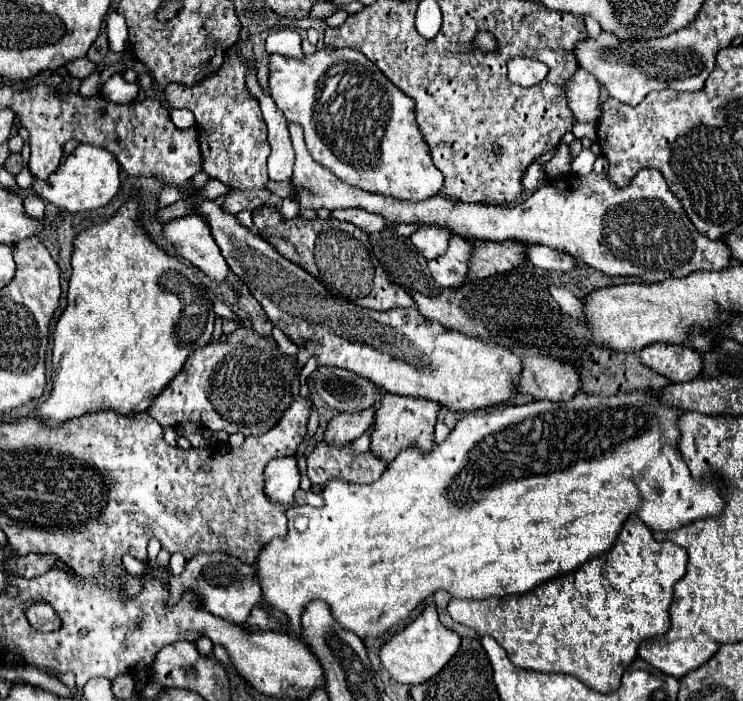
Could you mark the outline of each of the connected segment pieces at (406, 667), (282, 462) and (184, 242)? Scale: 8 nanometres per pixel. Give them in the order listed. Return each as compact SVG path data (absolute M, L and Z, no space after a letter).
M429 603L415 621L411 621L405 629L395 633L387 643L381 645L379 659L395 681L405 683L405 685L417 685L437 675L437 671L447 665L453 653L457 653L459 645L461 645L461 637L439 623L435 605Z
M295 457L273 459L265 467L265 493L277 503L293 503L293 493L299 489L299 467Z
M185 215L185 217L179 217L179 219L173 219L169 221L165 227L163 227L163 235L167 237L167 241L175 247L175 251L191 261L197 269L201 269L211 281L215 281L217 285L221 285L229 273L229 265L225 263L219 247L215 245L211 233L209 233L209 227L205 221L199 221L199 215Z

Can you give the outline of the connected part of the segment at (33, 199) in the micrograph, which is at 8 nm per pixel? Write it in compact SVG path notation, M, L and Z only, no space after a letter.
M35 193L27 195L27 197L25 197L25 209L27 209L27 213L29 213L29 215L33 215L33 217L41 219L41 217L43 217L43 211L45 211L43 199L41 199L39 195L35 195Z

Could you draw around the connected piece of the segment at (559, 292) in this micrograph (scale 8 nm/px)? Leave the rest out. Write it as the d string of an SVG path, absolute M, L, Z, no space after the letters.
M551 287L551 297L561 305L561 309L567 313L567 315L571 315L573 319L577 317L577 319L585 319L583 317L583 303L573 295L573 293L569 293L569 291L565 291L565 289L557 289L557 287Z

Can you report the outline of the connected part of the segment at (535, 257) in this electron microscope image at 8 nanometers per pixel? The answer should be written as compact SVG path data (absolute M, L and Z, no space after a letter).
M521 241L521 245L525 247L525 261L531 263L533 267L539 267L545 271L571 271L575 267L573 257L569 257L557 249L533 245L529 241Z

